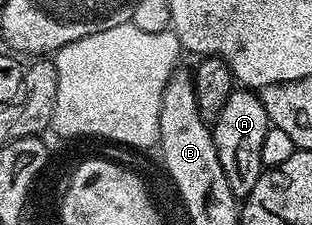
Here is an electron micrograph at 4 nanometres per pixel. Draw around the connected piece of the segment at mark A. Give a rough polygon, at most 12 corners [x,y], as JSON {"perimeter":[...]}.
{"perimeter":[[233,89],[212,123],[238,200],[263,173],[270,125],[259,96]]}

